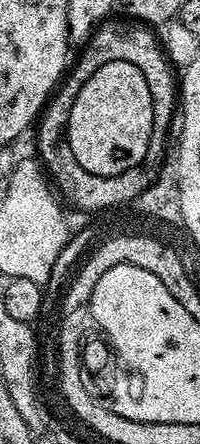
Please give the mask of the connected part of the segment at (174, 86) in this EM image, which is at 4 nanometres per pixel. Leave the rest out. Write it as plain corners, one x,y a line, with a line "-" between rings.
105,20
95,27
92,37
83,43
82,49
88,54
92,54
92,60
100,60
100,65
110,64
114,60
126,60
126,64
134,64
134,68
138,68
142,72
142,76
146,76
154,107
152,135
146,162
149,167
156,168
161,165
159,162
162,162
165,157
169,126
174,121
174,107
178,102
178,78
177,75
172,75
174,67
168,57
164,55
159,37
147,25
133,20
112,21

